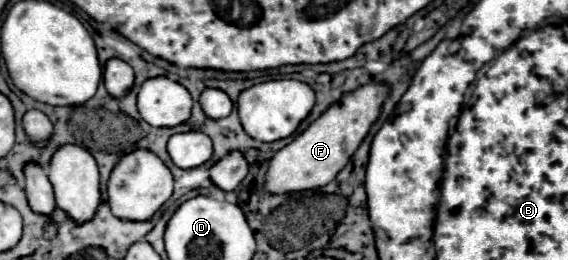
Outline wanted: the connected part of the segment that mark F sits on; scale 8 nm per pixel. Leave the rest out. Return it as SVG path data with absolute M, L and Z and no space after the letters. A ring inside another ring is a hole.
M368 82L344 94L338 102L328 106L328 110L322 112L318 120L314 120L288 146L274 154L266 174L266 190L272 194L302 192L326 186L330 180L334 180L336 174L348 164L352 154L358 150L362 140L370 132L372 124L378 120L388 94L390 94L388 84Z

